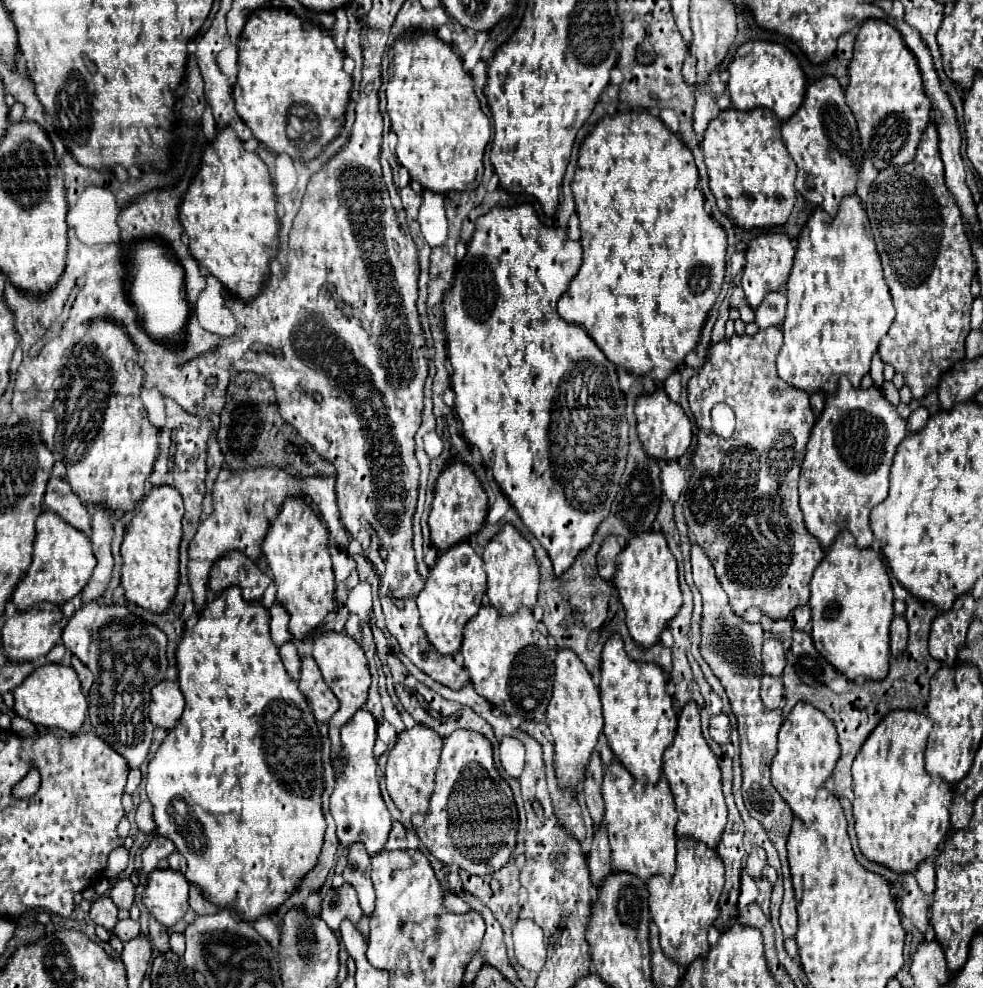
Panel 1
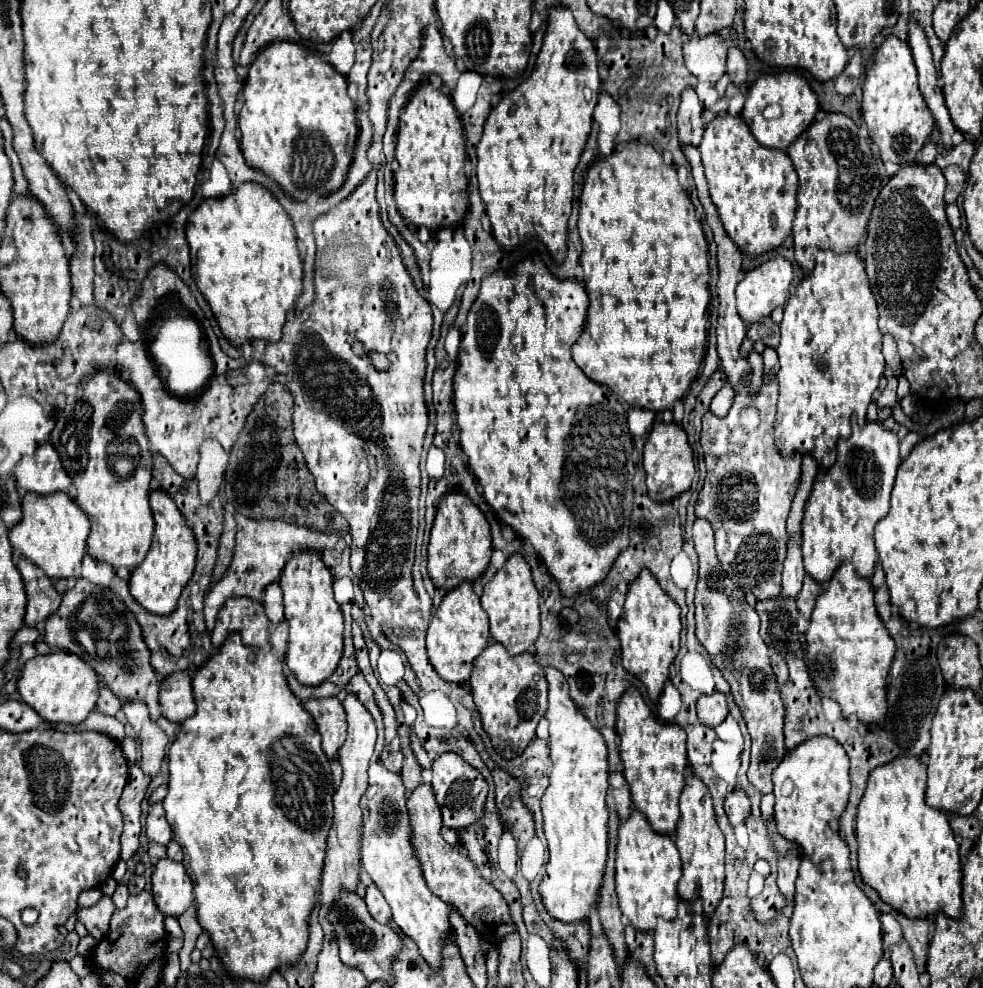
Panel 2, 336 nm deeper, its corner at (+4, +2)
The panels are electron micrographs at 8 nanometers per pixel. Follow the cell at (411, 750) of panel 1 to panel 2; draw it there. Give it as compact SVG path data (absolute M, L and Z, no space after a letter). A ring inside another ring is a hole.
M421 783L415 791L407 797L407 811L409 811L409 825L411 825L411 845L419 867L423 871L427 887L441 897L445 903L455 905L455 909L477 929L477 933L491 941L499 943L509 931L515 931L515 925L509 917L507 903L503 895L489 885L473 861L467 859L465 851L461 855L461 847L449 847L441 837L441 809L437 807L433 787L429 783Z

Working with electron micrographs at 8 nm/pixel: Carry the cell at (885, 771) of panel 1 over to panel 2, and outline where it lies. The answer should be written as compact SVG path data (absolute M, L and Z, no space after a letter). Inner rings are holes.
M899 757L869 773L865 793L857 809L857 843L859 843L859 873L885 903L909 917L925 917L943 911L949 917L961 915L961 857L953 829L945 811L927 807L925 803L927 765L917 757Z

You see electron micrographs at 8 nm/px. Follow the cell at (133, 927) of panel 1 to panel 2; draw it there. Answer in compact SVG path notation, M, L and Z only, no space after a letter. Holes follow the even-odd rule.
M119 883L117 889L115 889L115 893L113 893L113 903L115 903L115 907L117 907L117 909L123 909L123 907L127 905L127 899L129 899L129 891L127 891L127 887L125 887L123 883Z

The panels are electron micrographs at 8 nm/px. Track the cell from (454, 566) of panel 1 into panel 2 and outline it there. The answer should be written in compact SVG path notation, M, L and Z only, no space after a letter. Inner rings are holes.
M471 581L459 583L453 591L447 591L439 607L435 607L429 629L427 629L427 655L435 671L453 683L467 683L473 667L473 659L489 643L489 621L487 613L473 591Z

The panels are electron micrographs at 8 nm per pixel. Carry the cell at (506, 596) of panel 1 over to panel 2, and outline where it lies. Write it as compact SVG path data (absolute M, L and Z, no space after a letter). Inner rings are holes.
M513 553L511 557L507 557L505 565L485 585L483 595L481 595L481 605L489 615L493 639L505 645L509 655L517 655L529 649L531 643L537 639L539 635L539 593L533 583L531 567L519 553Z

